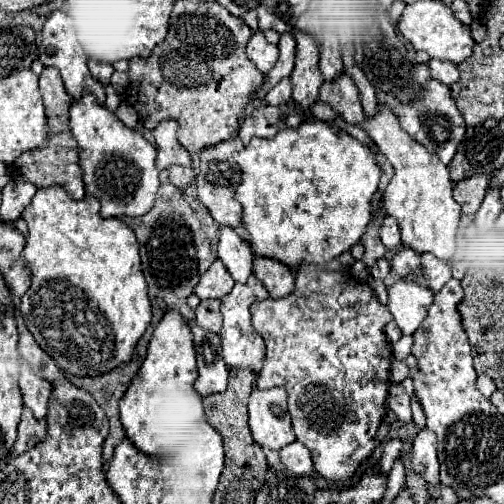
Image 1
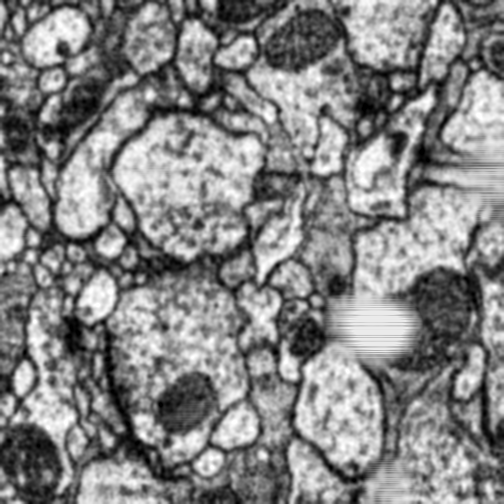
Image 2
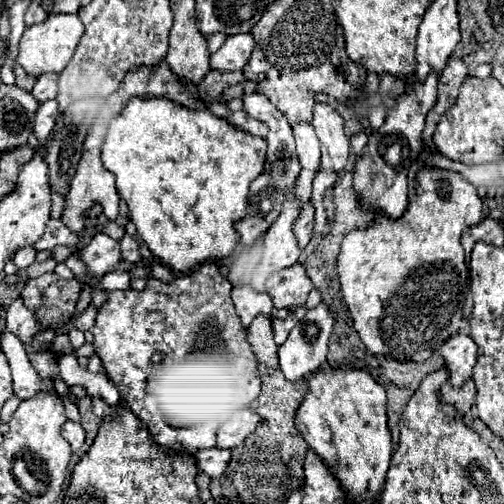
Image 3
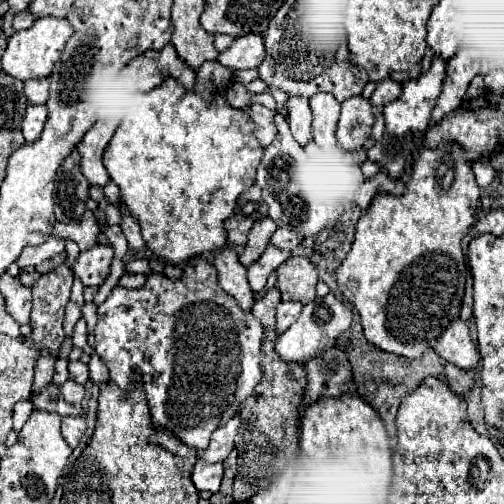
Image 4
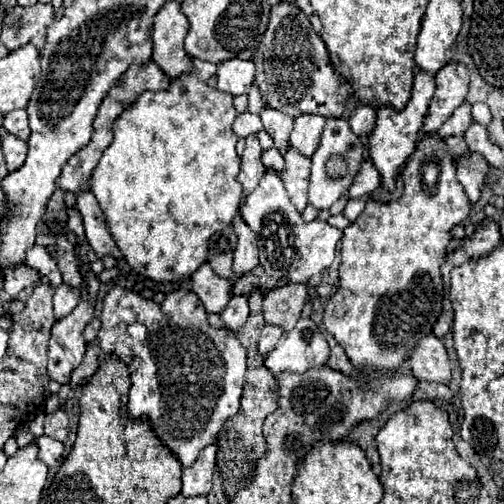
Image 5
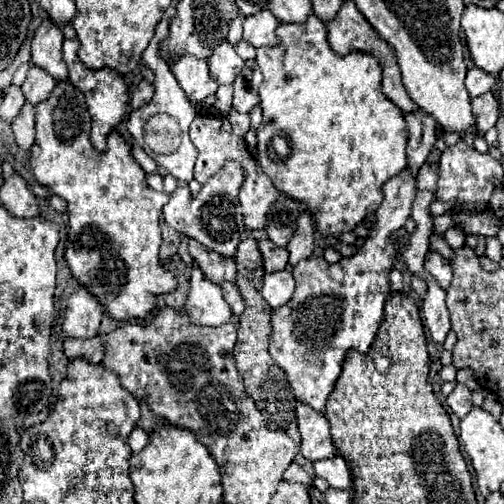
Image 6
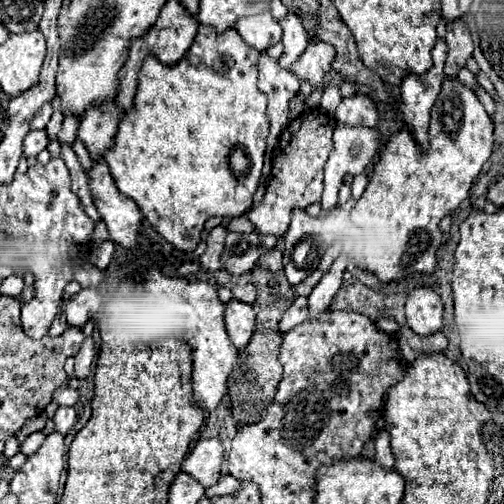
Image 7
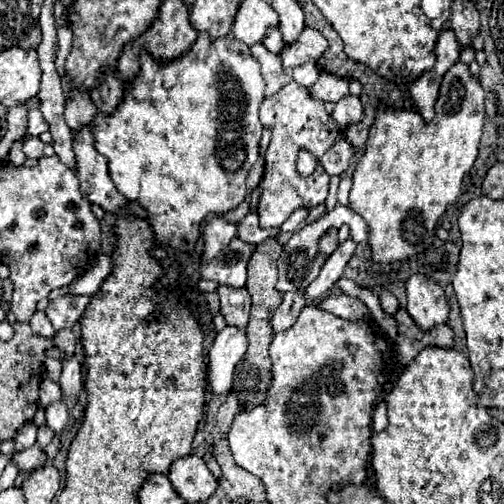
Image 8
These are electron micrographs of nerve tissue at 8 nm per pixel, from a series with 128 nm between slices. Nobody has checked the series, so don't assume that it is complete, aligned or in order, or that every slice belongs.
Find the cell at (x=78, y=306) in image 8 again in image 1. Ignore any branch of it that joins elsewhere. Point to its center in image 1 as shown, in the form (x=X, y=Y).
(x=390, y=234)

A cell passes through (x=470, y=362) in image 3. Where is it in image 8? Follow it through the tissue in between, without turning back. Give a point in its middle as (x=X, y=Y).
(x=427, y=303)

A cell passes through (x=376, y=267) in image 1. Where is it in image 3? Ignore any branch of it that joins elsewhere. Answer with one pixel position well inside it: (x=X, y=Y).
(x=130, y=247)

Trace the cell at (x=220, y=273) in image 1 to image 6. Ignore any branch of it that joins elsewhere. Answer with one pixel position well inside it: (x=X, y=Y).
(x=221, y=270)

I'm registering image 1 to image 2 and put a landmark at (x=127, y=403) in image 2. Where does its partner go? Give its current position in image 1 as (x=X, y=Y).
(x=376, y=403)

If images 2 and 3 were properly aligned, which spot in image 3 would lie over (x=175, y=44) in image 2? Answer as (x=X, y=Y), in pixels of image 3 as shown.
(x=168, y=48)

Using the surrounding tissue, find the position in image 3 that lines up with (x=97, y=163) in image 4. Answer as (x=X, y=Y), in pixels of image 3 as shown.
(x=97, y=166)

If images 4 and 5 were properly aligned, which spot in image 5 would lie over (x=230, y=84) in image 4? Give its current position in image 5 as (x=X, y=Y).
(x=214, y=110)

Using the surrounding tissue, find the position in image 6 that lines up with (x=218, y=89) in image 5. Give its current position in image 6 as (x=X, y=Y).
(x=277, y=47)

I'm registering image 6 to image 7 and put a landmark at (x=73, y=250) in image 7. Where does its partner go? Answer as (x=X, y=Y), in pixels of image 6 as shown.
(x=448, y=225)

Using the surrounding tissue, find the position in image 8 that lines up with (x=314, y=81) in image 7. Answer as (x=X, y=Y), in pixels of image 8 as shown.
(x=310, y=82)

